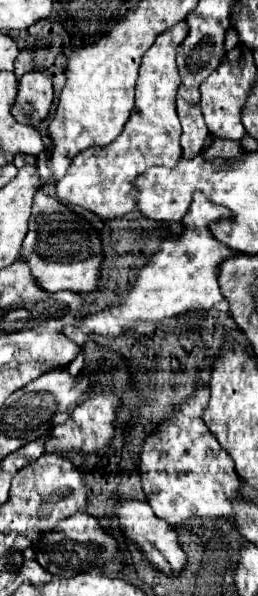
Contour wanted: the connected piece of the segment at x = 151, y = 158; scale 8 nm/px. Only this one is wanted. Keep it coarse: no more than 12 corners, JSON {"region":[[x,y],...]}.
{"region":[[177,46],[143,56],[131,118],[107,148],[75,156],[57,198],[99,220],[135,208],[131,182],[181,158]]}

